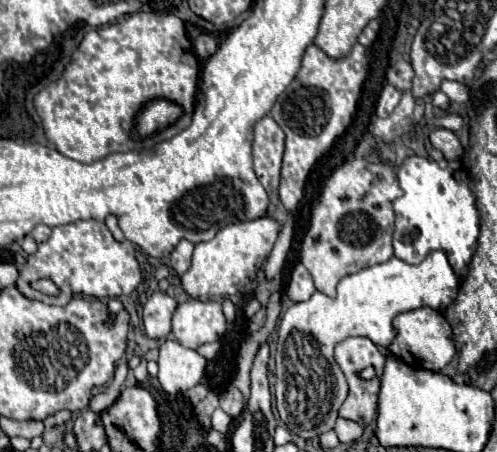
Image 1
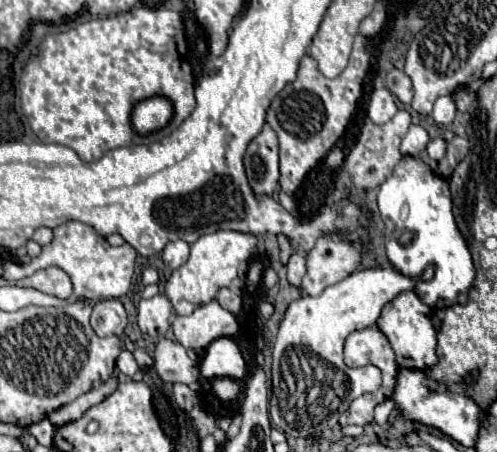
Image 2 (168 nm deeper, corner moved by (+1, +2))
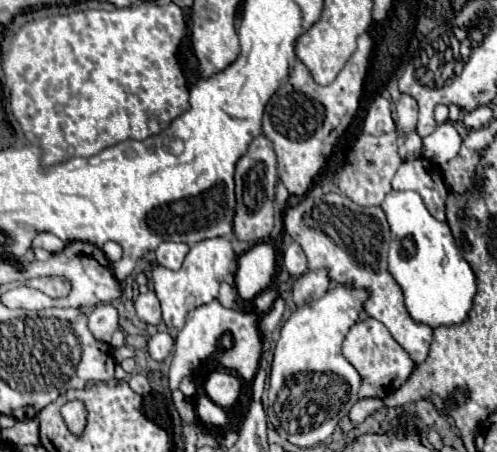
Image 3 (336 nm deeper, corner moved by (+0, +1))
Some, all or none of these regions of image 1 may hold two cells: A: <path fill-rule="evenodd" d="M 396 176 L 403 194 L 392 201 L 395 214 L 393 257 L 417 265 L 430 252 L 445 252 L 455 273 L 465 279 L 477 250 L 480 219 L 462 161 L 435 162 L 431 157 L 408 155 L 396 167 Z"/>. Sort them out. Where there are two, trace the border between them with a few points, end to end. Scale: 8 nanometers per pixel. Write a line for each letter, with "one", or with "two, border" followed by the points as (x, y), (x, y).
A: one

